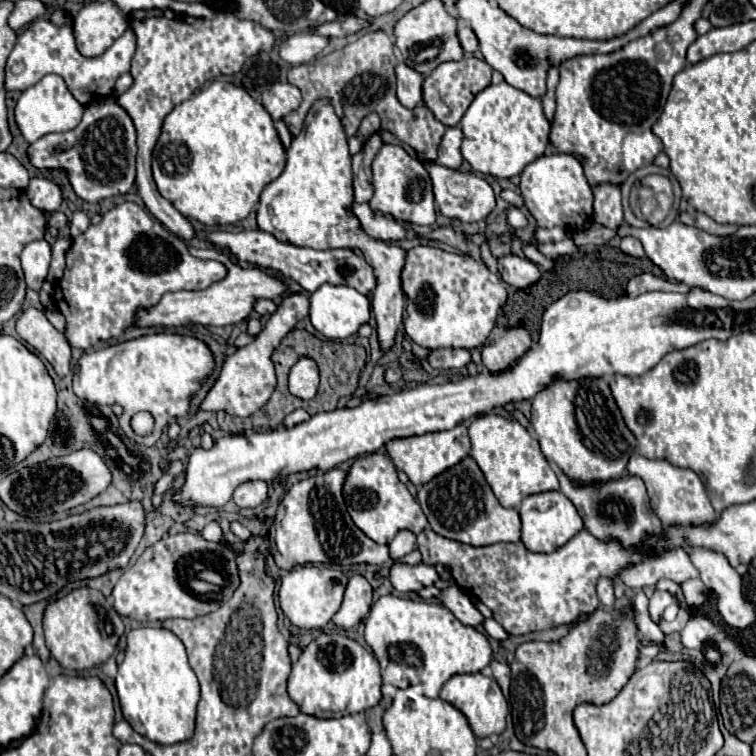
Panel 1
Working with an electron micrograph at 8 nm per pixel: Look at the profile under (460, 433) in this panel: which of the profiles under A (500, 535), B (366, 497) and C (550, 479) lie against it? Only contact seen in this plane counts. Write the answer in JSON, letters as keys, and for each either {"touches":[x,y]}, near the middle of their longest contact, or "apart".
{"A":{"touches":[442,471]},"B":{"touches":[390,458]},"C":{"touches":[468,438]}}

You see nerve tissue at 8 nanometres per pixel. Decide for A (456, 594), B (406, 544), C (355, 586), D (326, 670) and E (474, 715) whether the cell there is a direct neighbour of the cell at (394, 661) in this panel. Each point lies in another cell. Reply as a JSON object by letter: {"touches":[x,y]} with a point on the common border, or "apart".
{"A":{"touches":[454,615]},"B":"apart","C":{"touches":[368,613]},"D":{"touches":[379,666]},"E":{"touches":[454,675]}}

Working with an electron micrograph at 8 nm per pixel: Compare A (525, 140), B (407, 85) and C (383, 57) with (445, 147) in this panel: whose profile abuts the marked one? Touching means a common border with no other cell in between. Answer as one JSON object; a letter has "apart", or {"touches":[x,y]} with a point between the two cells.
{"A":{"touches":[461,141]},"B":"apart","C":{"touches":[439,143]}}

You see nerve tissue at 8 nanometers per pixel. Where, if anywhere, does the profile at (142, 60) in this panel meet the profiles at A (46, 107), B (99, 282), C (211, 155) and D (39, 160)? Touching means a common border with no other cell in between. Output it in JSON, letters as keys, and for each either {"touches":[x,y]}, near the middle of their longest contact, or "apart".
{"A":"apart","B":{"touches":[161,223]},"C":{"touches":[157,140]},"D":{"touches":[135,131]}}

